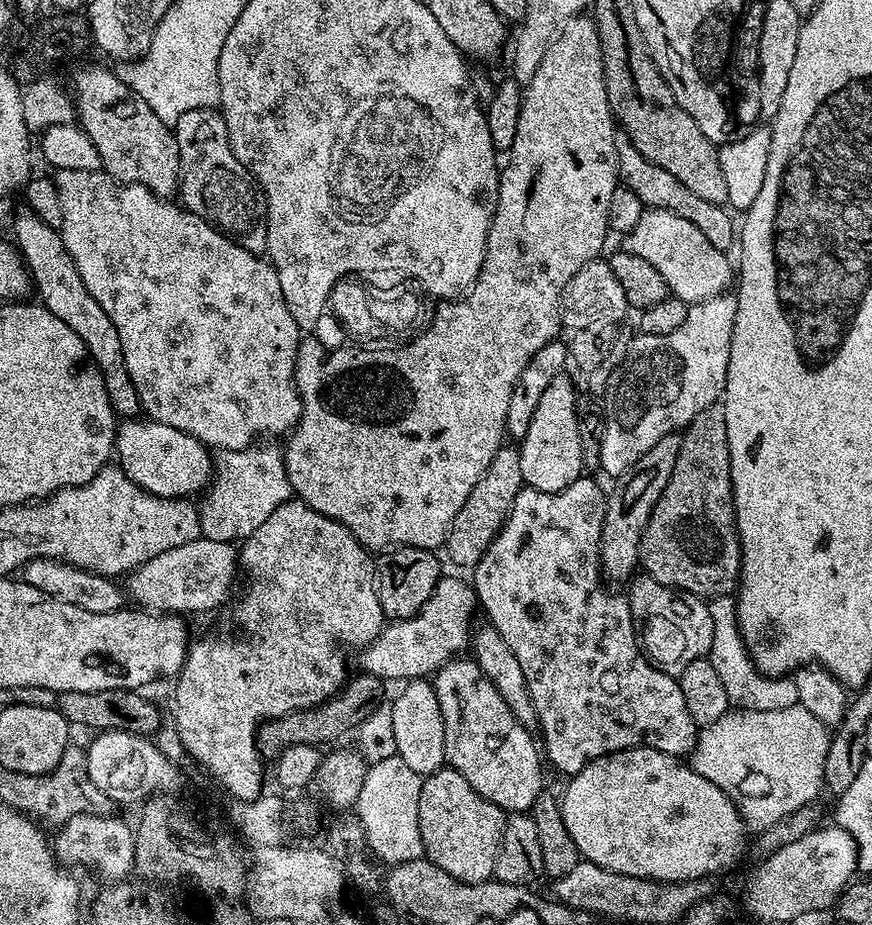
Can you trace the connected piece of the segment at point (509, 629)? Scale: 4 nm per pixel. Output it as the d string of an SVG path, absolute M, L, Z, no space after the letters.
M581 478L566 486L561 492L543 492L530 487L520 489L518 498L514 498L514 506L502 526L502 530L490 542L486 554L471 569L470 583L476 591L479 607L484 608L488 615L487 623L502 634L506 646L514 650L514 658L518 658L518 666L522 666L522 674L526 674L526 686L530 690L530 698L534 702L536 711L536 724L540 728L539 739L542 741L542 752L547 763L565 772L565 777L576 776L587 763L603 756L609 756L615 752L621 752L627 748L653 748L659 752L665 752L677 758L684 758L696 747L698 729L694 718L690 718L690 710L686 710L686 698L682 698L679 679L660 671L655 664L649 662L642 655L639 640L636 639L636 627L630 614L627 595L616 592L608 593L603 588L602 573L600 570L600 535L602 534L602 522L604 521L605 489L600 489L592 480Z

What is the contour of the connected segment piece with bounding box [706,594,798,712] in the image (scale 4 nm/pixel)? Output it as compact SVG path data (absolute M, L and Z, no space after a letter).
M733 595L711 597L707 601L710 610L711 622L714 623L714 642L707 659L714 666L718 678L722 681L723 690L726 691L729 705L735 709L770 710L788 709L798 703L795 682L791 677L769 677L757 670L748 648L741 637L737 622L737 610Z

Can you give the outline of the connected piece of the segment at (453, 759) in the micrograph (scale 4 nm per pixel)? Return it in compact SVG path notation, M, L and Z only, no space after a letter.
M464 659L447 660L434 673L436 697L438 706L442 710L442 722L446 730L444 759L447 767L458 770L458 774L462 774L462 778L466 778L466 782L470 782L470 786L474 786L477 794L494 802L494 806L501 808L505 814L527 813L531 809L532 803L546 788L546 784L544 784L545 765L542 763L541 749L534 736L534 741L532 741L532 736L528 733L531 731L525 725L520 724L518 718L514 718L510 706L506 706L506 702L502 702L502 694L498 694L498 690L494 690L494 686L482 674L480 665L476 663L475 659Z

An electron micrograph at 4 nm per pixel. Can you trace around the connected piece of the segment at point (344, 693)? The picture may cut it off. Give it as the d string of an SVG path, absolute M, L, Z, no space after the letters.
M367 674L359 675L360 676L354 677L353 680L351 677L337 695L325 700L324 703L319 704L317 708L305 708L303 710L289 712L287 716L279 717L278 722L269 723L258 736L258 747L261 753L268 754L268 752L272 752L271 754L276 754L287 748L289 744L305 744L311 748L325 746L324 744L328 743L328 745L331 745L333 742L336 742L331 742L331 740L336 740L339 736L346 735L347 732L350 732L350 734L355 733L360 724L368 719L375 710L376 705L383 701L386 696L386 694L384 694L384 688L386 688L385 681L380 680L376 676Z

